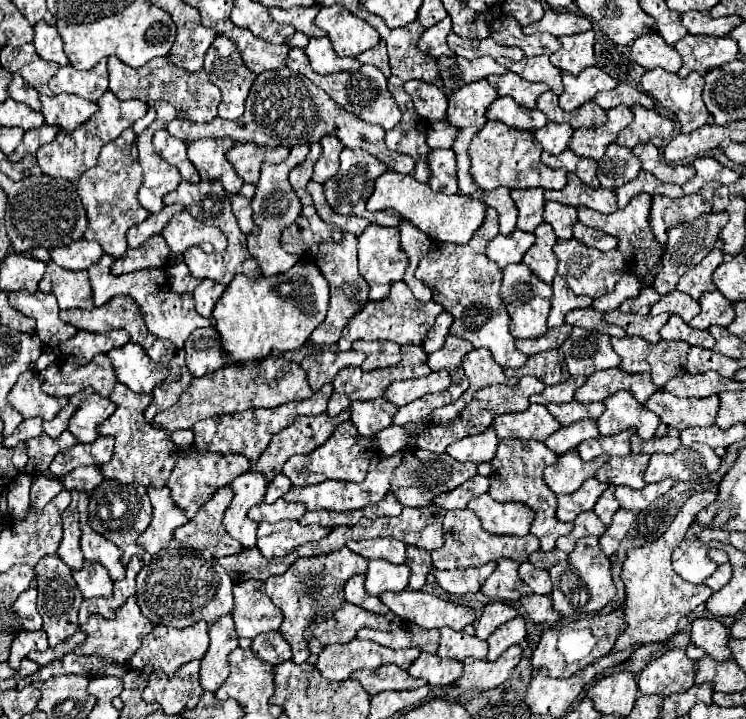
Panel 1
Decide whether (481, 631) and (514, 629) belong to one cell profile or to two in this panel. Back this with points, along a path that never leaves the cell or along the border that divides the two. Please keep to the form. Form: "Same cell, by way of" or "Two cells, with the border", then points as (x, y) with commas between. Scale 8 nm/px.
Two cells, with the border (487, 641), (488, 637), (500, 625), (504, 625), (504, 623), (514, 619), (519, 614)

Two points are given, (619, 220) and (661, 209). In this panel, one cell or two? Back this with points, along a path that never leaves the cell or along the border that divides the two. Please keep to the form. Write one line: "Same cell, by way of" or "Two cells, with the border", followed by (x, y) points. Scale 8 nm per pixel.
Two cells, with the border (652, 196), (651, 209), (648, 217), (649, 226), (652, 230), (653, 236), (656, 238), (656, 241), (660, 246), (660, 251), (662, 255)

